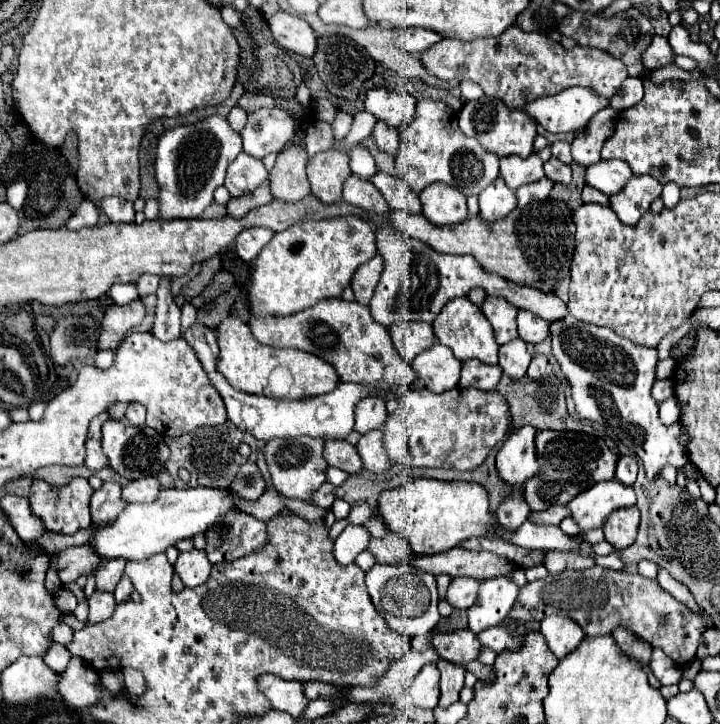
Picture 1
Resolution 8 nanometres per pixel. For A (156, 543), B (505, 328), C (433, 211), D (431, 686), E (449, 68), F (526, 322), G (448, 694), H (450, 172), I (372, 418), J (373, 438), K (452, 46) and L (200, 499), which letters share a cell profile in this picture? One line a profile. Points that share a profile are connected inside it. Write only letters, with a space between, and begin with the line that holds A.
A L
B
C
D
E K
F
G
H
I
J

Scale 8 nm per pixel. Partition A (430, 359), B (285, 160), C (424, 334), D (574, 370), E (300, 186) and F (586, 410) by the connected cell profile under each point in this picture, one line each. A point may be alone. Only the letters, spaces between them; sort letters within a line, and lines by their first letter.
A
B E
C
D F

